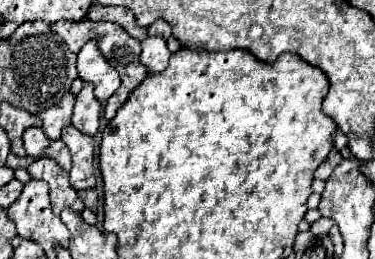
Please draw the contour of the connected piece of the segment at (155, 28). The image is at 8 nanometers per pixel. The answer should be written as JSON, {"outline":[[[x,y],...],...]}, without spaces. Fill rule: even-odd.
{"outline":[[[158,19],[158,21],[154,21],[154,25],[148,27],[148,35],[158,35],[158,37],[168,39],[168,37],[172,35],[172,33],[170,33],[170,25],[166,25],[166,21]]]}

